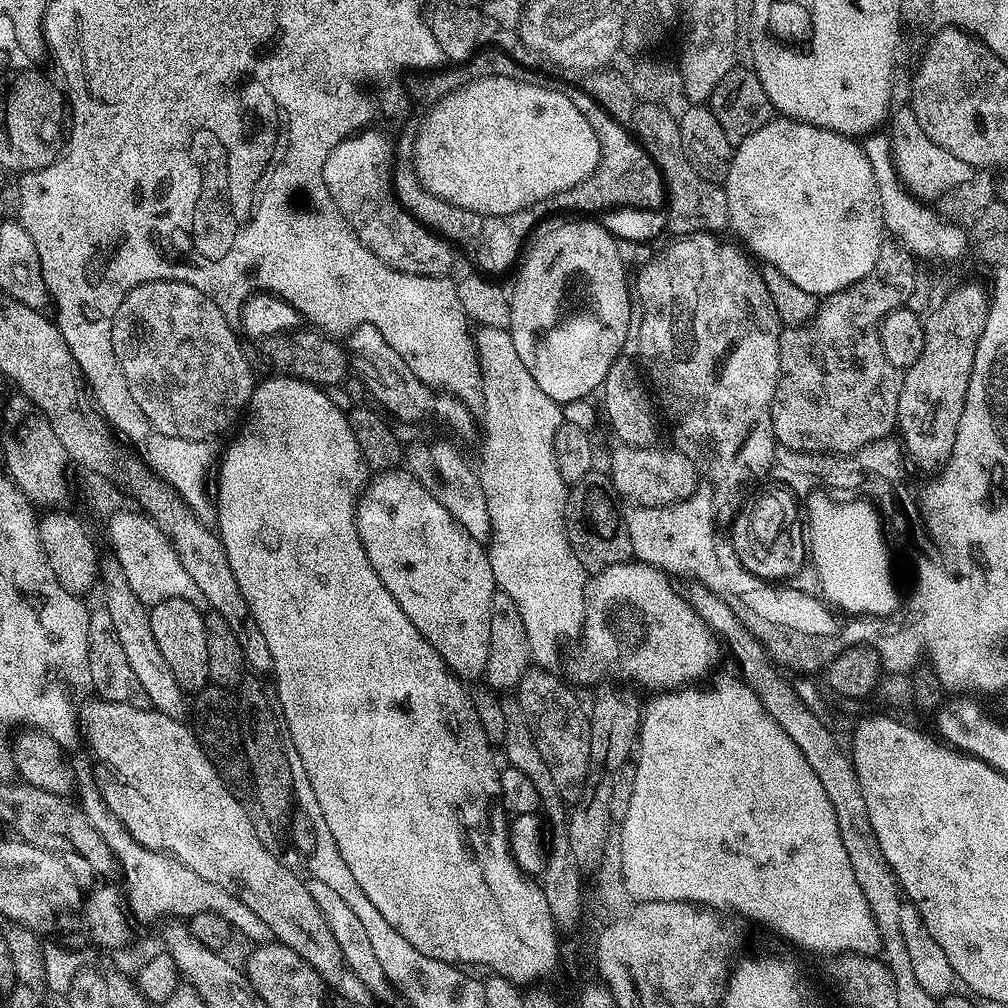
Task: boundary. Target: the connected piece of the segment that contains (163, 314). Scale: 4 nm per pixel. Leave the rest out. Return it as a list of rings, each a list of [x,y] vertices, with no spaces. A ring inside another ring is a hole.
[[[151,280],[130,289],[114,314],[112,323],[114,354],[118,358],[118,366],[122,366],[122,374],[126,374],[126,386],[130,390],[130,394],[134,394],[134,402],[138,402],[138,406],[142,406],[142,414],[146,414],[146,418],[150,422],[150,426],[154,426],[154,430],[158,430],[170,438],[211,441],[212,436],[226,431],[235,422],[239,412],[241,415],[247,409],[248,399],[251,398],[254,387],[254,379],[252,380],[254,369],[244,352],[242,340],[239,340],[236,334],[238,335],[237,329],[224,317],[222,310],[218,310],[218,306],[214,306],[214,302],[210,302],[210,298],[206,298],[206,294],[202,294],[202,290],[194,290],[194,286],[190,286],[186,282]]]

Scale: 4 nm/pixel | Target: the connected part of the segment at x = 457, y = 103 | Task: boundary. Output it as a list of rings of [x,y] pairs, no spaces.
[[[486,76],[446,94],[436,102],[436,112],[432,112],[431,118],[420,121],[415,129],[410,164],[411,158],[420,184],[429,192],[432,200],[445,200],[462,210],[474,210],[480,217],[485,218],[492,215],[513,214],[515,211],[533,205],[534,202],[570,190],[578,182],[590,178],[600,161],[600,147],[598,146],[598,134],[594,134],[594,128],[590,126],[590,122],[586,122],[586,114],[582,114],[582,110],[577,110],[574,102],[570,102],[570,98],[566,98],[566,94],[559,87],[557,89],[555,86],[543,88],[534,86],[530,82],[518,82],[514,78]]]

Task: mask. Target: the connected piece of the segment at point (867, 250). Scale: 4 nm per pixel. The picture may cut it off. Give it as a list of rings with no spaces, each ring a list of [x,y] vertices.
[[[773,118],[766,126],[762,126],[762,130],[754,130],[750,138],[735,145],[730,170],[722,187],[728,199],[728,223],[731,231],[736,231],[744,239],[743,247],[753,257],[761,256],[767,267],[778,269],[790,282],[794,282],[794,286],[799,286],[817,298],[831,297],[828,296],[831,292],[840,292],[851,284],[852,287],[859,285],[861,278],[870,275],[874,270],[874,262],[878,262],[880,247],[886,243],[886,225],[880,205],[880,191],[874,182],[872,160],[866,158],[863,147],[853,137],[843,136],[841,132],[831,132],[813,124],[803,124],[801,120]]]

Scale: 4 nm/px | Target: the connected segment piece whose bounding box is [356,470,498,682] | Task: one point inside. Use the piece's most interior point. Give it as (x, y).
(443, 587)

